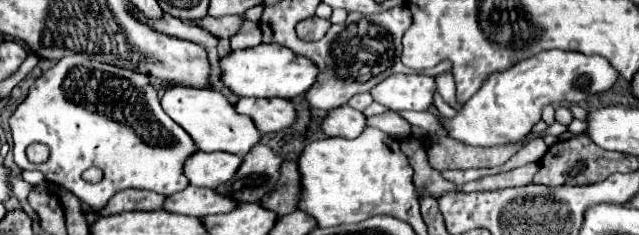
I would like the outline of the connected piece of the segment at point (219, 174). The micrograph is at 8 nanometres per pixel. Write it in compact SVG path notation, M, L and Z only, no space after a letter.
M197 151L185 161L185 177L189 179L189 185L195 187L209 187L215 189L217 185L229 181L237 167L241 165L241 157L233 153L205 153Z

